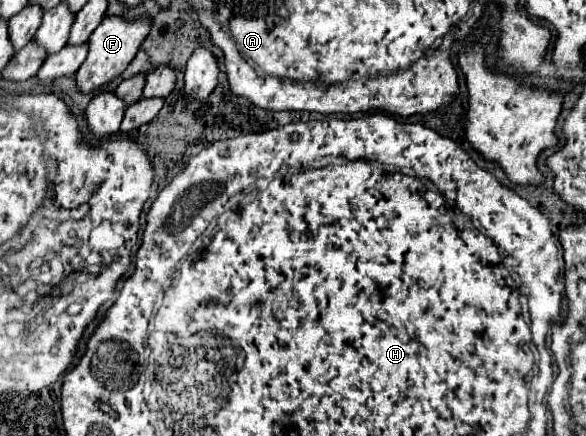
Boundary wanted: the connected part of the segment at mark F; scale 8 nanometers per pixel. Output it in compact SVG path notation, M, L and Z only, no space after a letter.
M118 16L104 18L100 22L100 26L92 32L92 36L88 40L88 58L84 60L84 64L76 72L78 92L80 94L92 94L100 86L118 78L126 70L126 66L130 64L134 54L138 52L138 48L144 42L148 30L150 30L150 18L140 18L136 22L128 22L128 20L118 18Z

